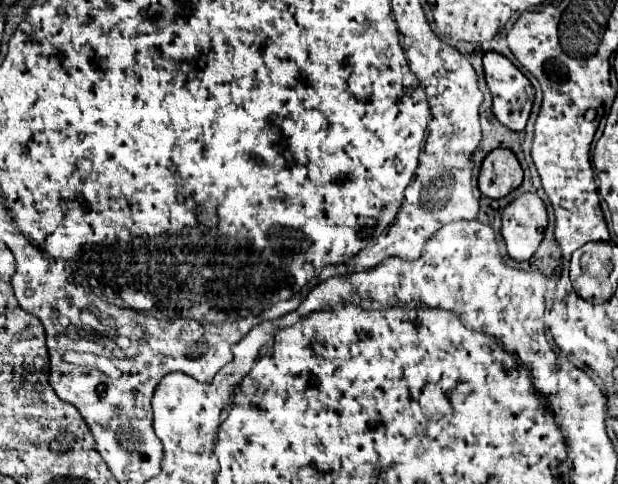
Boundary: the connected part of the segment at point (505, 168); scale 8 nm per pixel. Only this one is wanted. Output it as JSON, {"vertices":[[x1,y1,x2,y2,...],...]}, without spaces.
{"vertices":[[496,148,482,162,478,188,488,198,504,198,522,184,522,176,524,172,516,154,508,148]]}

